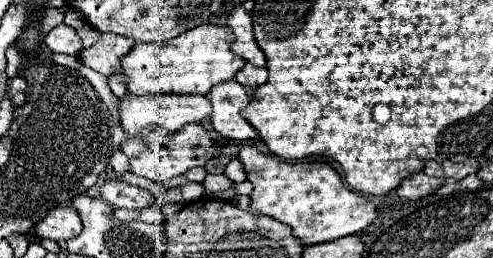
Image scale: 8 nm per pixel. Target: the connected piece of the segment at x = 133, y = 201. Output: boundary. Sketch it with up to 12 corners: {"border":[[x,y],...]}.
{"border":[[106,179],[100,197],[122,209],[144,209],[154,197],[148,189]]}

